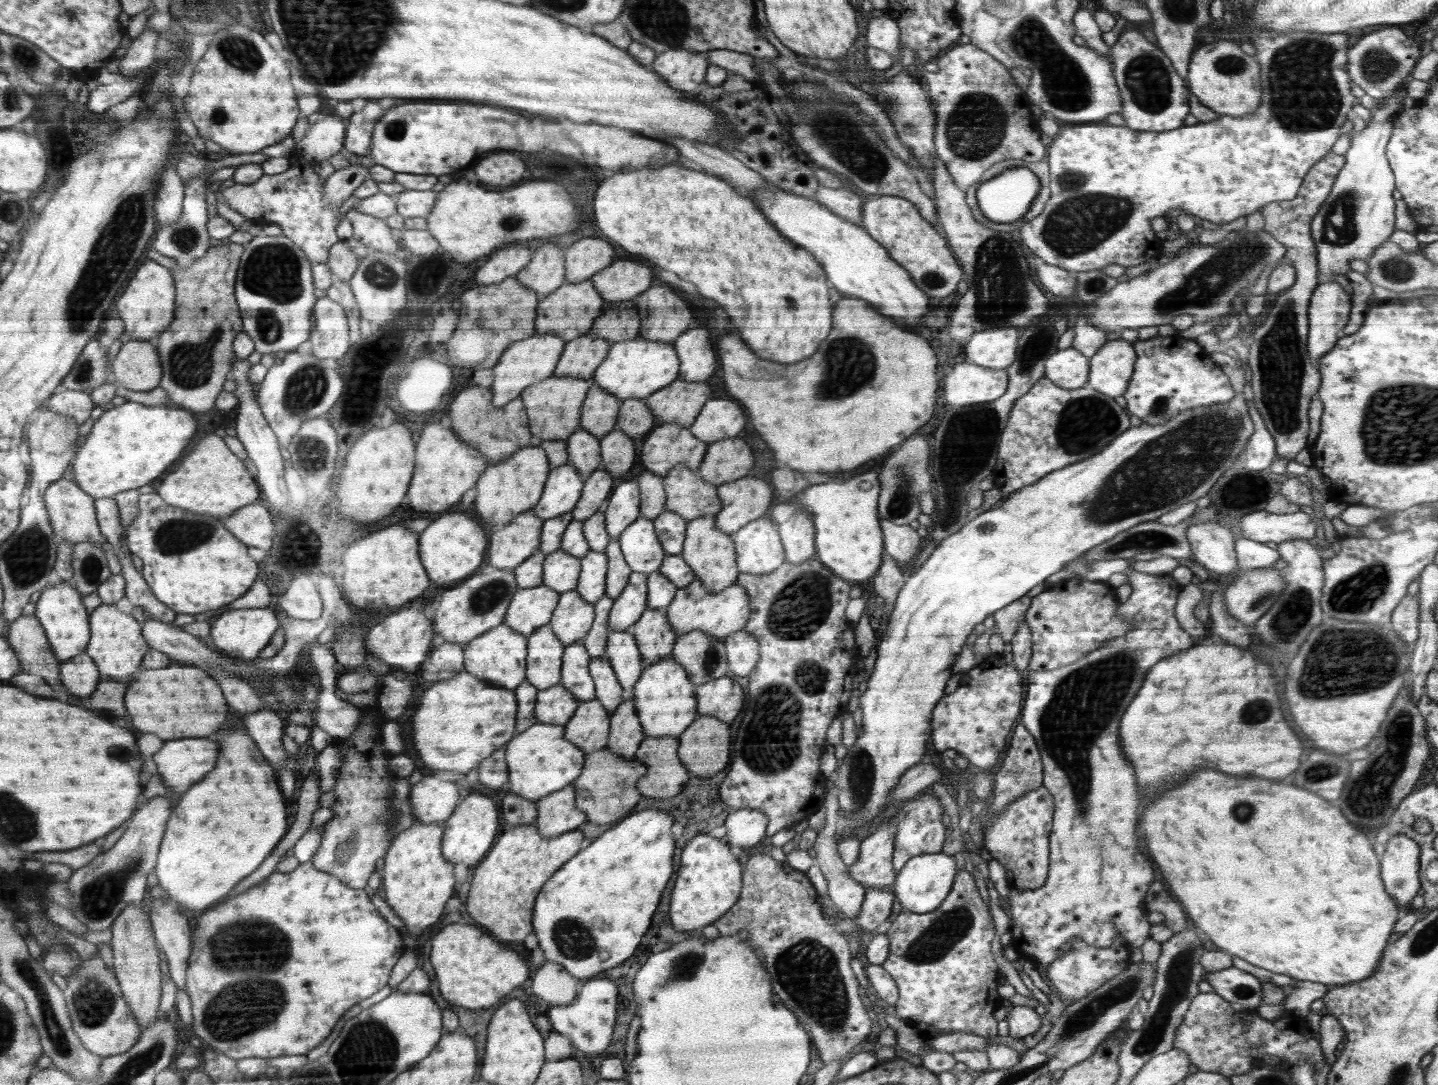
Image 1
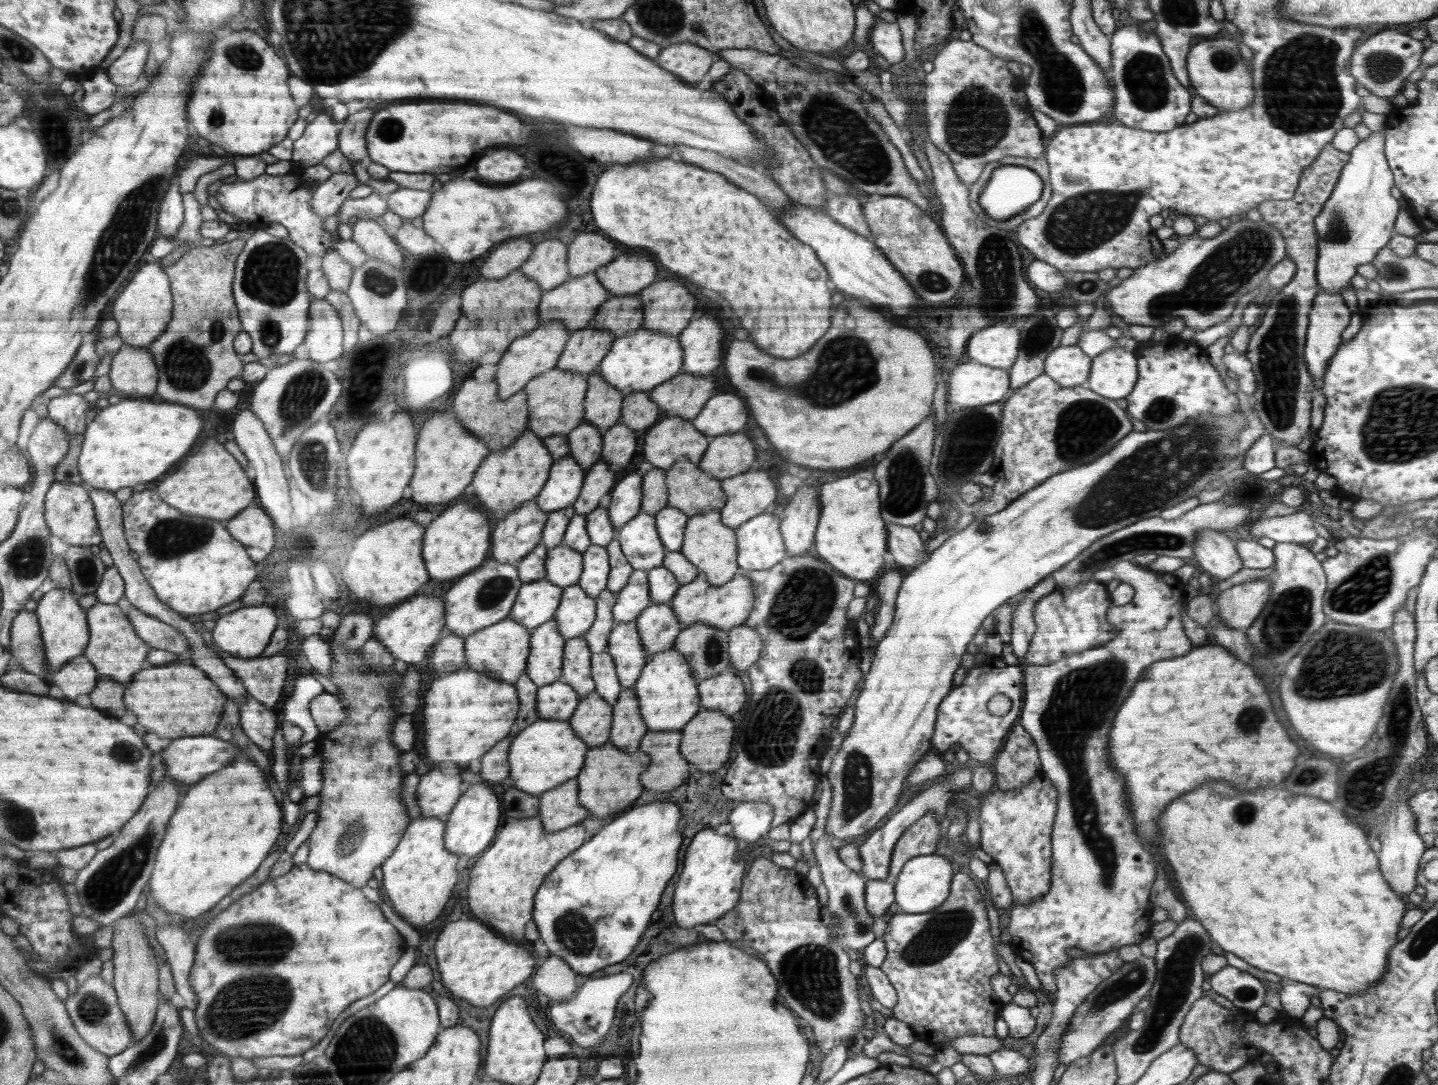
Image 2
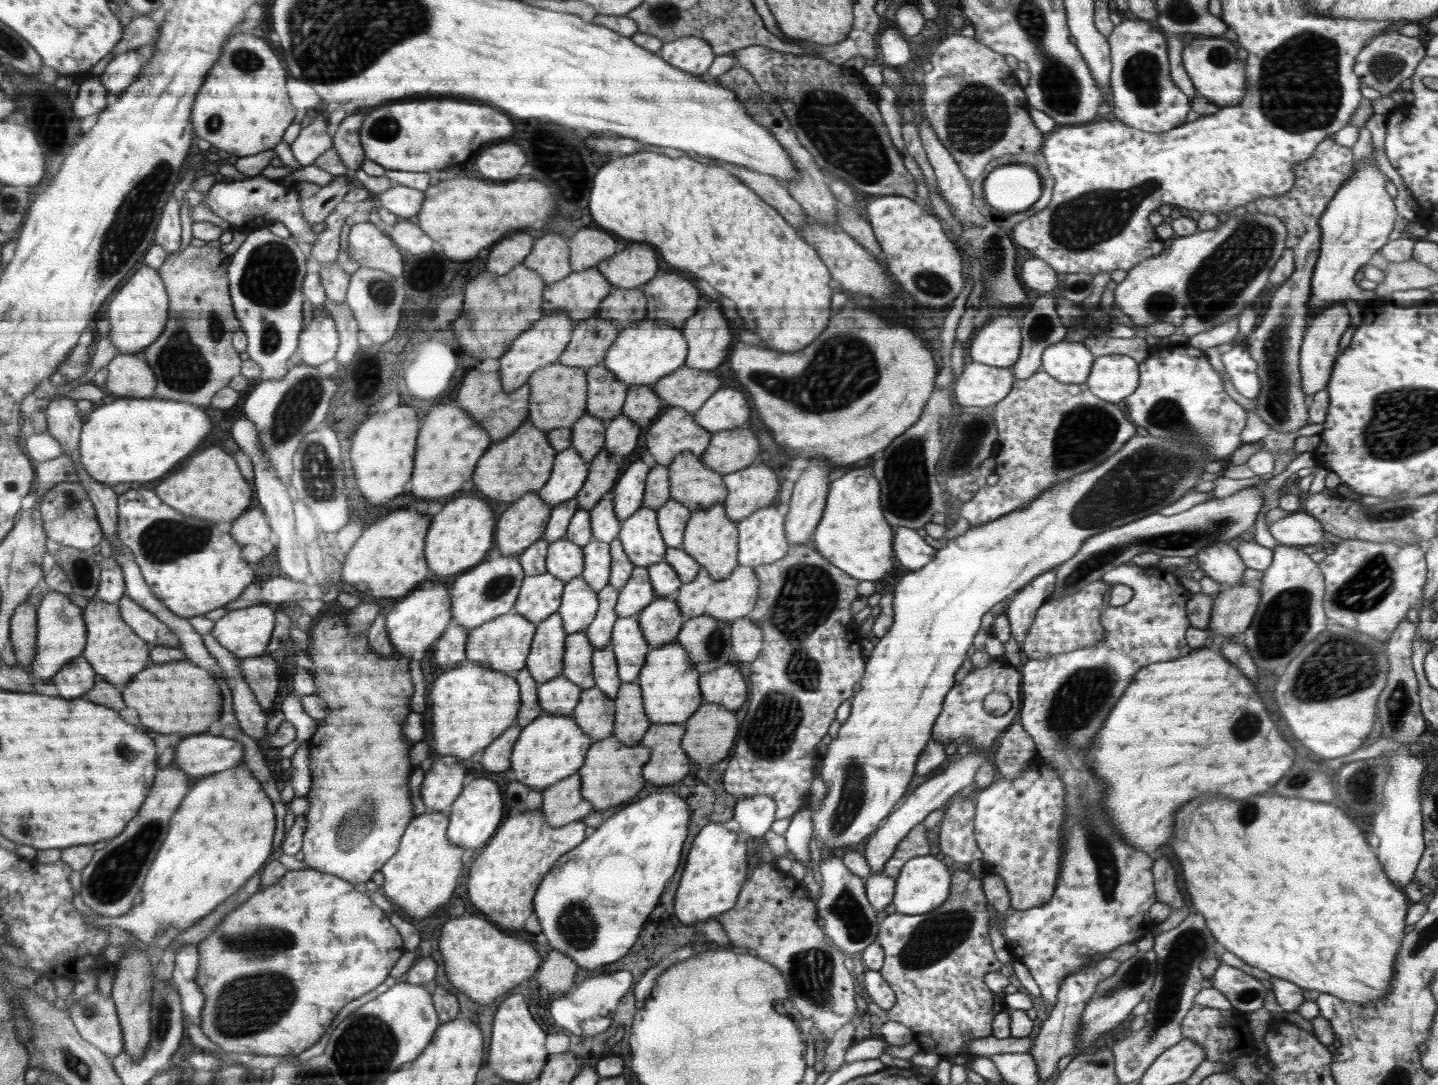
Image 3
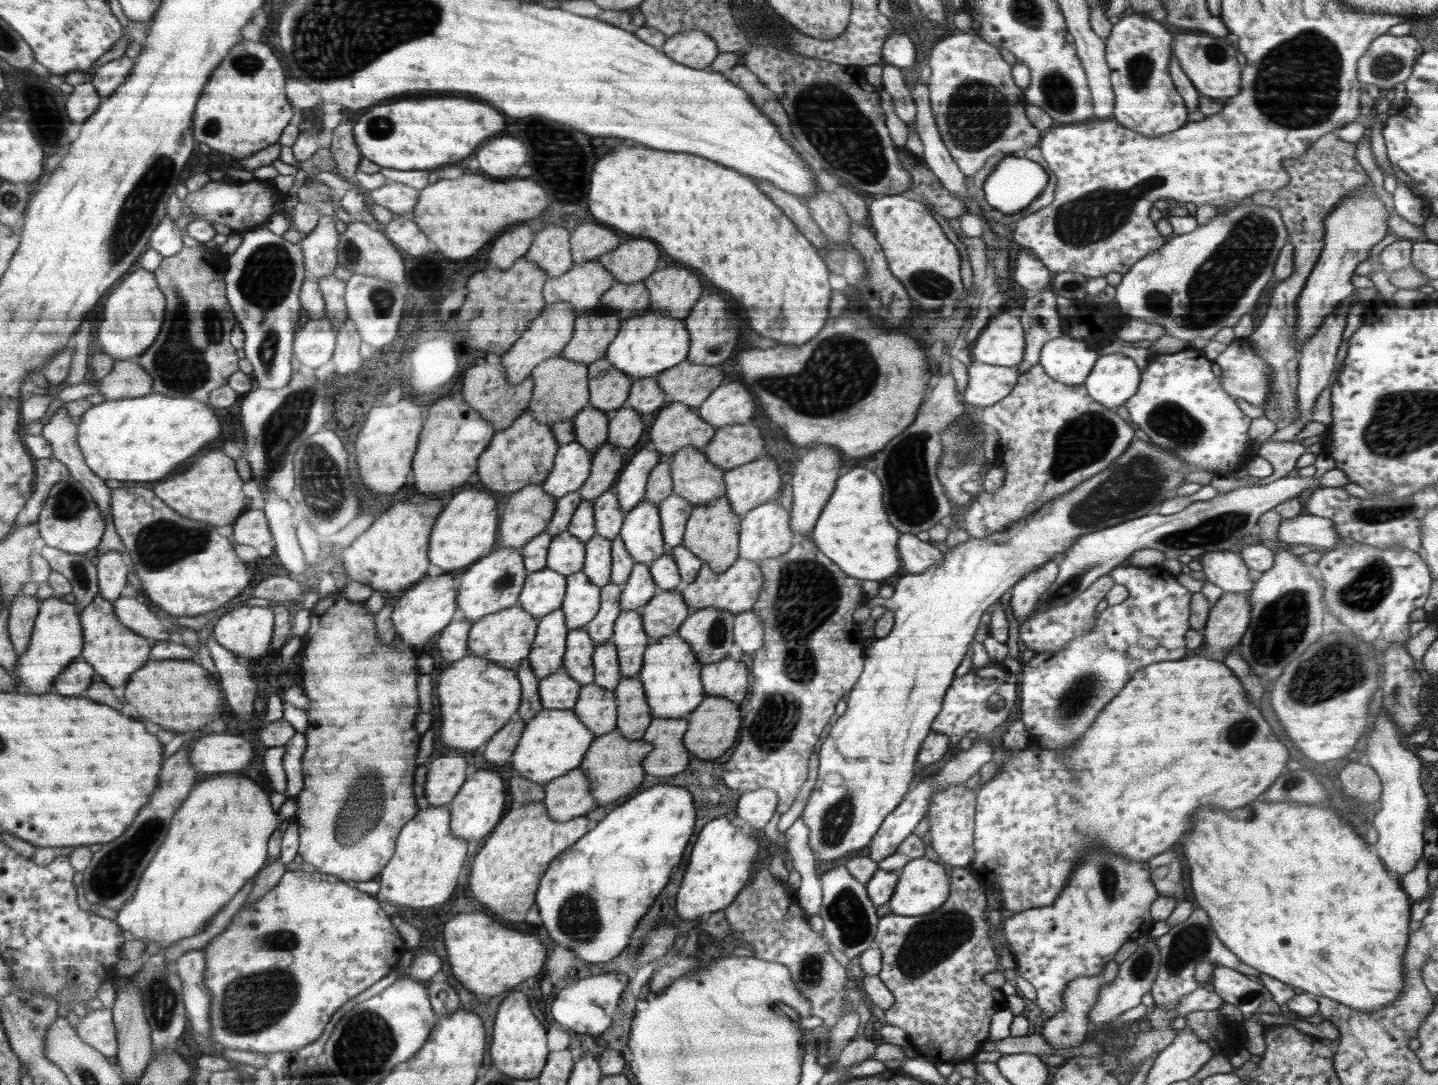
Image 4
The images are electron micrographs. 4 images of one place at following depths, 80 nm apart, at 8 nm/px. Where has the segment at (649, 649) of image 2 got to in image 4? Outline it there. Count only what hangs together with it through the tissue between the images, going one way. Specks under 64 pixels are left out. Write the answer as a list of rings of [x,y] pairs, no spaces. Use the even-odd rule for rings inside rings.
[[[677,588],[659,591],[643,606],[643,628],[650,642],[656,642],[663,636],[675,634],[688,615],[681,591]]]

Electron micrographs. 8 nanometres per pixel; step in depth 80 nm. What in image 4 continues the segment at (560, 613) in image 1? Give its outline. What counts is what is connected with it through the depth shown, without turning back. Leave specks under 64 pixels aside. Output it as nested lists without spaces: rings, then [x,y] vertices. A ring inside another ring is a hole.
[[[582,571],[567,577],[567,590],[562,612],[570,630],[584,628],[599,611],[601,588]]]

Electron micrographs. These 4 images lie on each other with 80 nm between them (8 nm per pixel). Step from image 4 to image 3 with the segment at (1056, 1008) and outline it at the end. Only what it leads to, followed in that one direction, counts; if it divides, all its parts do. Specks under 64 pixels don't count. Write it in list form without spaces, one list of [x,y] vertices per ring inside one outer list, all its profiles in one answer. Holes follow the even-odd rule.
[[[1126,563],[1116,566],[1116,568],[1113,568],[1110,572],[1105,572],[1102,579],[1108,583],[1125,584],[1126,586],[1130,586],[1134,591],[1132,598],[1124,604],[1124,606],[1109,606],[1104,608],[1101,612],[1101,625],[1104,627],[1105,635],[1094,644],[1077,648],[1072,652],[1058,654],[1052,658],[1048,658],[1048,660],[1028,660],[1019,667],[1021,674],[1020,722],[1022,723],[1024,730],[1033,738],[1035,747],[1037,748],[1037,756],[1041,758],[1041,760],[1046,760],[1047,764],[1051,764],[1053,771],[1057,772],[1059,779],[1064,782],[1064,788],[1066,788],[1066,822],[1064,822],[1064,826],[1062,826],[1062,834],[1064,834],[1064,842],[1062,842],[1062,848],[1064,848],[1062,866],[1053,898],[1045,905],[1024,911],[1016,910],[1012,916],[1006,918],[1006,928],[1004,928],[1003,936],[1008,944],[1008,950],[1012,955],[1012,959],[1016,963],[1022,964],[1027,968],[1028,974],[1032,975],[1032,978],[1037,982],[1037,985],[1041,990],[1040,995],[1049,1009],[1053,1008],[1056,1004],[1057,992],[1059,991],[1061,980],[1064,980],[1068,975],[1074,974],[1092,963],[1097,963],[1098,961],[1092,960],[1092,956],[1095,954],[1108,954],[1113,950],[1116,950],[1119,946],[1140,941],[1146,934],[1152,932],[1153,927],[1156,925],[1149,916],[1150,908],[1157,902],[1154,880],[1152,880],[1152,864],[1154,864],[1154,860],[1150,858],[1150,854],[1142,852],[1141,850],[1134,850],[1132,846],[1124,844],[1124,842],[1118,838],[1118,834],[1112,830],[1112,827],[1108,826],[1106,816],[1102,814],[1102,808],[1100,808],[1102,786],[1104,786],[1104,784],[1092,776],[1092,772],[1090,772],[1090,768],[1088,768],[1088,762],[1086,762],[1086,750],[1090,748],[1090,738],[1094,740],[1094,736],[1098,734],[1100,726],[1102,726],[1104,720],[1108,718],[1108,712],[1116,706],[1116,700],[1120,700],[1120,696],[1124,694],[1126,686],[1134,680],[1134,676],[1136,676],[1136,672],[1138,672],[1140,668],[1147,667],[1152,663],[1160,662],[1160,660],[1174,660],[1174,658],[1186,656],[1186,654],[1190,654],[1192,651],[1190,646],[1187,645],[1185,637],[1185,632],[1191,626],[1191,622],[1187,617],[1187,600],[1191,593],[1182,586],[1181,581],[1175,574],[1168,571],[1168,569],[1159,568],[1158,566],[1146,568]]]

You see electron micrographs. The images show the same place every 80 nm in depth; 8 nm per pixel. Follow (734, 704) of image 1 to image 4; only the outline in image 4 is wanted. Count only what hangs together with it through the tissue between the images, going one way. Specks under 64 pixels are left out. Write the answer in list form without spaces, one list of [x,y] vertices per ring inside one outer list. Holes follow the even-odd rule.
[[[729,656],[716,664],[702,666],[702,683],[706,696],[719,696],[732,702],[746,703],[748,690],[748,670],[742,661]]]

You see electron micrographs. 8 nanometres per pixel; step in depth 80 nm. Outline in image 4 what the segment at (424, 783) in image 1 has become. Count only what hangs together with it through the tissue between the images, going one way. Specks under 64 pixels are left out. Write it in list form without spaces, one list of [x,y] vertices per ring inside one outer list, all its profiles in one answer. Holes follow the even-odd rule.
[[[440,756],[429,761],[424,792],[429,806],[443,806],[455,799],[460,787],[467,782],[464,756]]]

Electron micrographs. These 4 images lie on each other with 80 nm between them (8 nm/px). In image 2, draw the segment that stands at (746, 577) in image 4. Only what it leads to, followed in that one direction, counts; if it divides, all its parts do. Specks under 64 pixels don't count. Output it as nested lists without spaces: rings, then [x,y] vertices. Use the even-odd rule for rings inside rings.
[[[740,569],[733,579],[723,586],[708,584],[706,575],[699,574],[692,582],[681,585],[671,599],[670,605],[683,628],[692,626],[696,622],[703,622],[730,631],[736,626],[745,624],[752,612],[754,601],[755,590],[752,581],[746,578],[745,571]]]

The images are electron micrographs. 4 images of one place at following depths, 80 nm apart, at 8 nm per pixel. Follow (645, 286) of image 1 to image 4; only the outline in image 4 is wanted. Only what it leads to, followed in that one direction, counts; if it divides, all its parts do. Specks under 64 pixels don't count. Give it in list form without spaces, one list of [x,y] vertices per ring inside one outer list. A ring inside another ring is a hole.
[[[634,238],[599,256],[598,261],[615,277],[616,282],[632,284],[643,281],[658,266],[660,250],[646,238]]]

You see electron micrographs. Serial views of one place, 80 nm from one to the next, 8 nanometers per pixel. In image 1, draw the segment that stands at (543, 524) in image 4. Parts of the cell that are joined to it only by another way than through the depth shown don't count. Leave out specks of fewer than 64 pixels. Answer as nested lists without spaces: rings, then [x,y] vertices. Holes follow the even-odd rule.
[[[531,510],[515,516],[510,524],[492,534],[488,564],[513,570],[531,558],[540,546],[543,517]]]

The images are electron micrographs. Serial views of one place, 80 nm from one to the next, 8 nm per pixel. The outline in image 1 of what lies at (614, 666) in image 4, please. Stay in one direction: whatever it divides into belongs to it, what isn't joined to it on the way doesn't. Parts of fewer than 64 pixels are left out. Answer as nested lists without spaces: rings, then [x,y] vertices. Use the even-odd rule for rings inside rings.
[[[605,656],[591,658],[589,662],[589,673],[595,682],[595,698],[602,701],[603,707],[606,708],[610,714],[613,713],[616,708],[625,701],[627,693],[619,684],[619,679],[615,675],[615,669],[611,661],[607,660]]]

